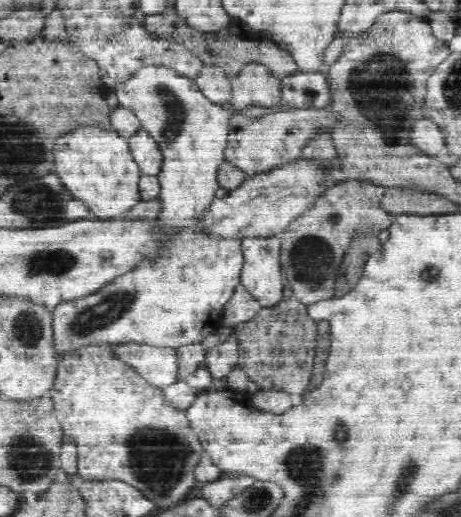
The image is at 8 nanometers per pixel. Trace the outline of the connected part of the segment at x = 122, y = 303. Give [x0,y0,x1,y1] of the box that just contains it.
[52,230,242,352]

